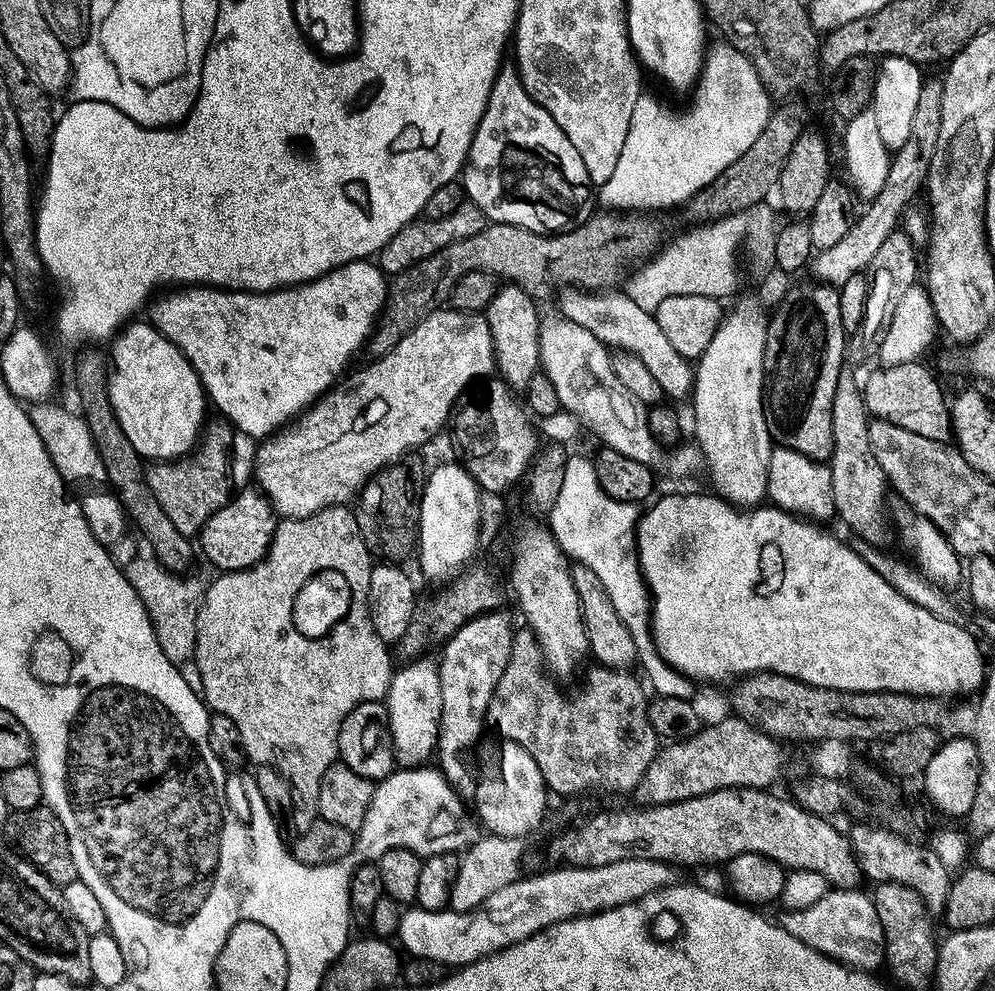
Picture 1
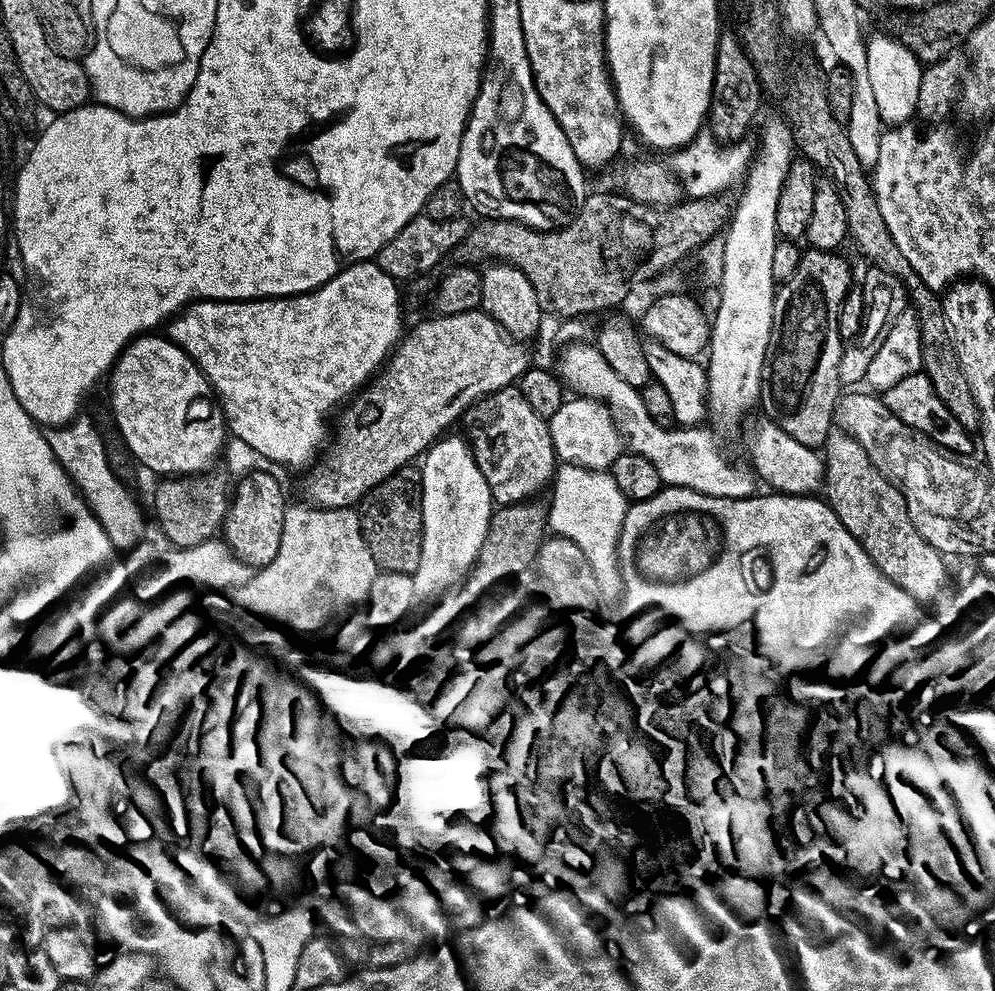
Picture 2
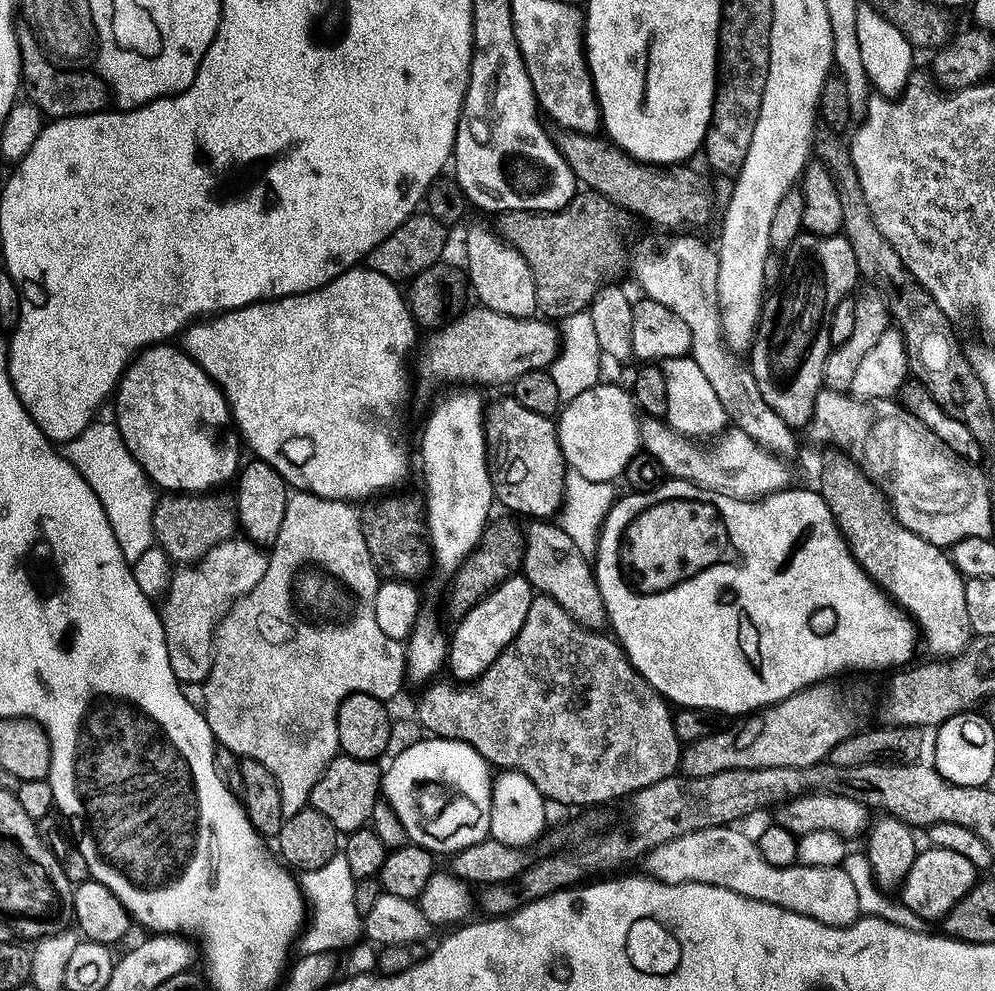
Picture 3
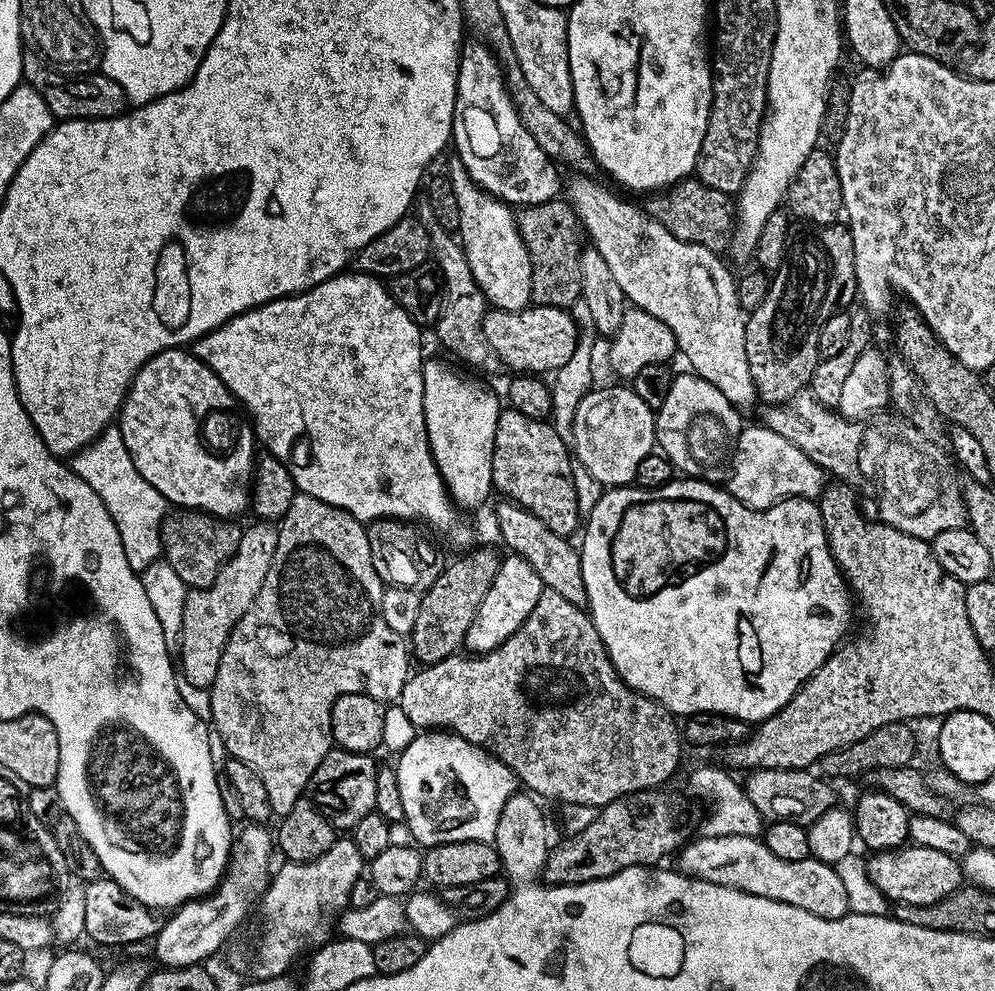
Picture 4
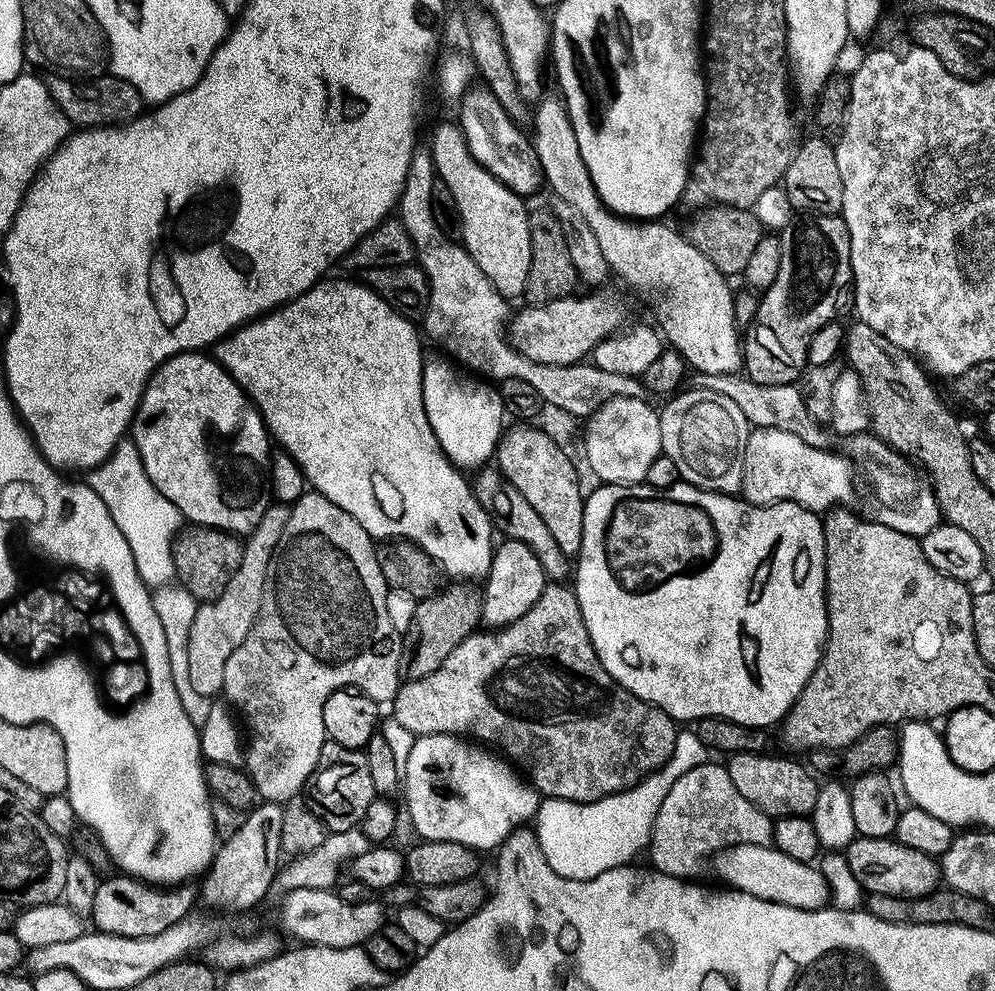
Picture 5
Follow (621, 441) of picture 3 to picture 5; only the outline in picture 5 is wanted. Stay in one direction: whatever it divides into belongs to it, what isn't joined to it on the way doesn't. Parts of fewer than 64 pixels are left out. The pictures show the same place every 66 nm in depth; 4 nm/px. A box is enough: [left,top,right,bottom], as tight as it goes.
[583,396,661,484]

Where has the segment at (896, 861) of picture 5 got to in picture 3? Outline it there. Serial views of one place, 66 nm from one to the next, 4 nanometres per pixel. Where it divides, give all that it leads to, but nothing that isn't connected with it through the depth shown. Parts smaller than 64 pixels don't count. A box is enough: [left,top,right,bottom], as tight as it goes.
[898,846,978,922]

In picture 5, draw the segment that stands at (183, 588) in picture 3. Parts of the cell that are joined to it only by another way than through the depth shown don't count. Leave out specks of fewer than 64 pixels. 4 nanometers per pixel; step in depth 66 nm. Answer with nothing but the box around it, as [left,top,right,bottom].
[189,503,289,698]

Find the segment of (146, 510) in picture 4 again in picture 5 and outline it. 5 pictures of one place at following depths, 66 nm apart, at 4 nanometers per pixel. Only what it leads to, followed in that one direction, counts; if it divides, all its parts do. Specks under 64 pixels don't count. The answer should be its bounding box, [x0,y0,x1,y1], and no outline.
[86,440,182,590]

